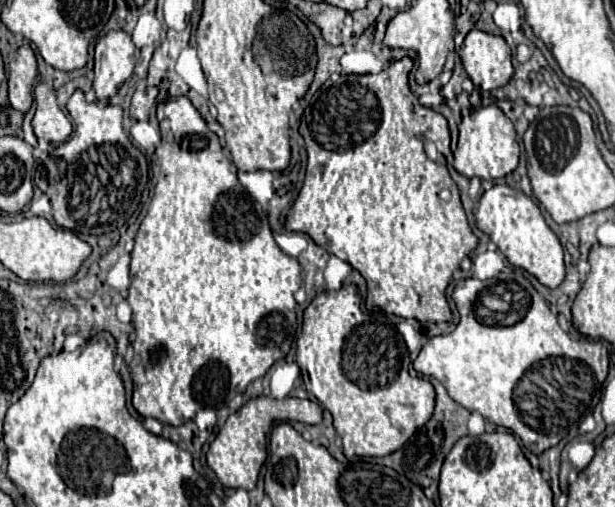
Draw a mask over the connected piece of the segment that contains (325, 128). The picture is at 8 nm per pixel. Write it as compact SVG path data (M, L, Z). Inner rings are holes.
M406 56L376 75L330 79L314 93L300 119L300 135L308 153L306 177L286 229L310 235L316 245L360 271L368 285L368 307L374 305L404 319L438 323L452 317L444 293L452 273L478 245L478 239L468 225L446 158L436 147L437 142L447 142L444 144L449 146L448 123L440 113L420 105L418 97L410 91L408 75L413 65L413 60Z

